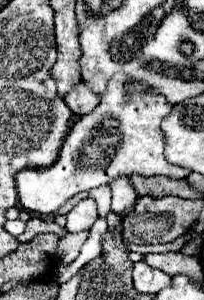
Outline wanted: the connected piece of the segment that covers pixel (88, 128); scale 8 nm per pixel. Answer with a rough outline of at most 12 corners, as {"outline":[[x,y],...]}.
{"outline":[[118,72],[50,168],[16,176],[52,214],[118,176],[188,178],[164,158],[172,106]]}

